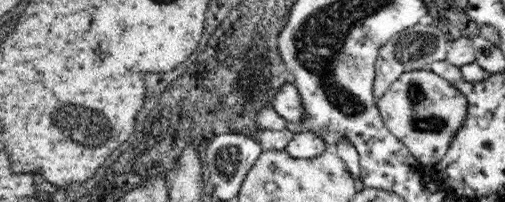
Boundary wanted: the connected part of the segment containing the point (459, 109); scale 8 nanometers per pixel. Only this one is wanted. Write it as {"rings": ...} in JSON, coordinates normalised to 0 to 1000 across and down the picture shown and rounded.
{"rings":[[[853,342],[800,356],[778,401],[749,505],[764,629],[838,812],[842,842],[873,802],[925,574],[925,535],[921,470]]]}

